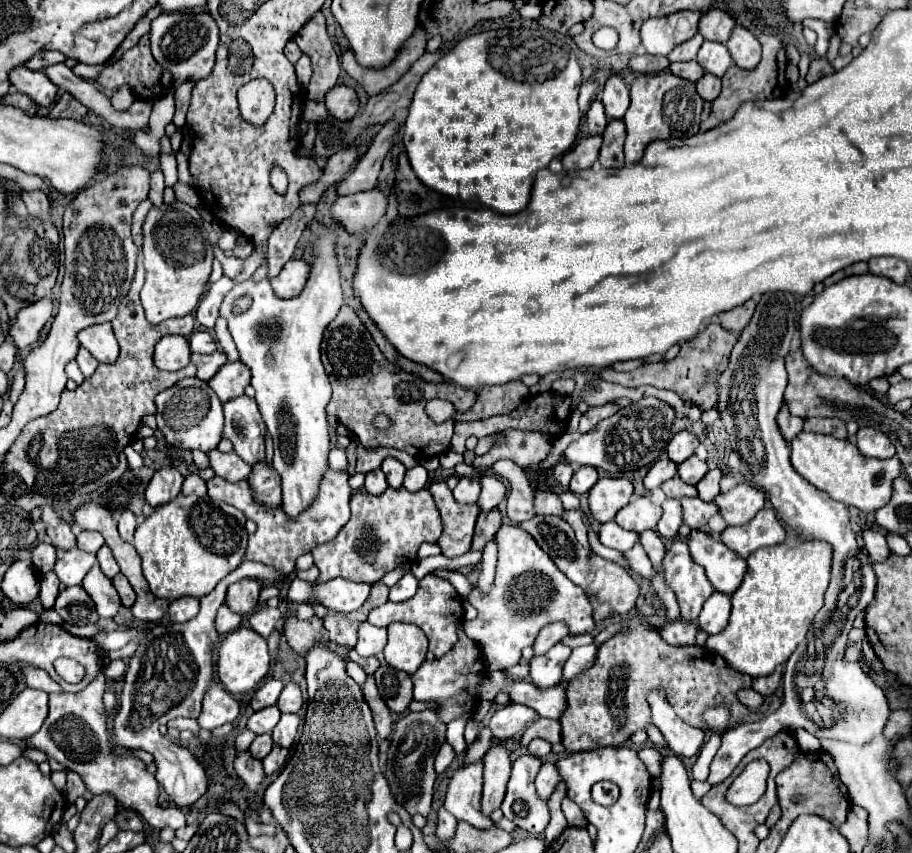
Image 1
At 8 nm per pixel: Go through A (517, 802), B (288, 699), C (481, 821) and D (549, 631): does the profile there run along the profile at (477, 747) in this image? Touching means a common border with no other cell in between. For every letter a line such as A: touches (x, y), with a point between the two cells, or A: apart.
A: apart
B: apart
C: touches (470, 763)
D: apart

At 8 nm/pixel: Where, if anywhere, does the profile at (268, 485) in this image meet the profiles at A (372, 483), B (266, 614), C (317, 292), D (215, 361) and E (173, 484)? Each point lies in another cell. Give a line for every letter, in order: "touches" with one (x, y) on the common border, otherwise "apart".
A: apart
B: apart
C: touches (280, 481)
D: apart
E: apart

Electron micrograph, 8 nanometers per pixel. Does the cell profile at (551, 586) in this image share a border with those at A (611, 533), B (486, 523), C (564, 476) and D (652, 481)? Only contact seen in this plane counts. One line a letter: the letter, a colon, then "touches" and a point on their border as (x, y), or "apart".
A: apart
B: touches (497, 531)
C: apart
D: apart

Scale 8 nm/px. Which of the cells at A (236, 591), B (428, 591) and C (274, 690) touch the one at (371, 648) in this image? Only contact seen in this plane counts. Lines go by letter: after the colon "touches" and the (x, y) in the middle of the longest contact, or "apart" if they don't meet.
A: apart
B: touches (375, 625)
C: apart

